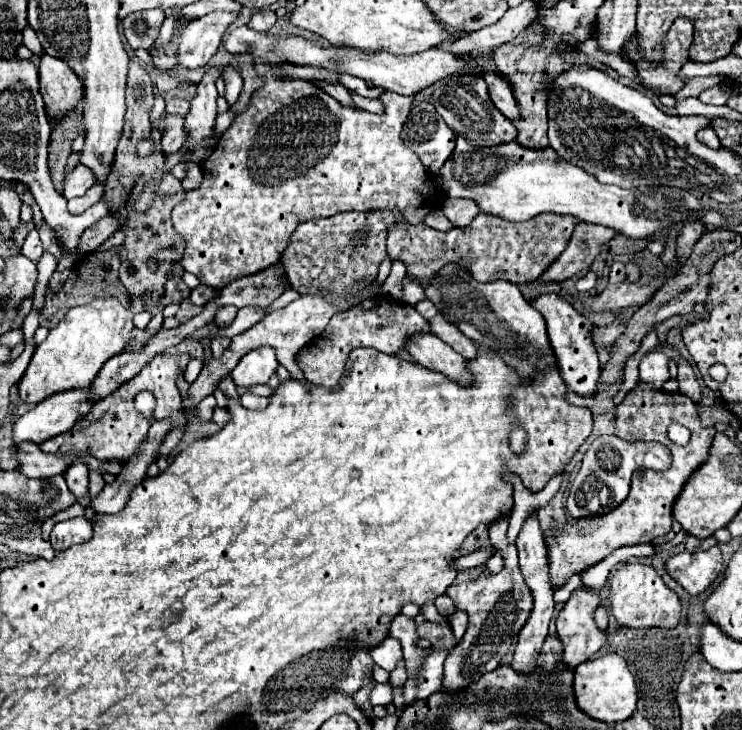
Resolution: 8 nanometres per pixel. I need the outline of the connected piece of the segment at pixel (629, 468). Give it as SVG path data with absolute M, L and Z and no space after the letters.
M615 434L597 436L583 456L581 470L571 482L567 496L567 512L575 520L607 514L627 498L631 476L635 470L639 470L639 466L667 470L669 464L671 464L671 452L667 450L667 446L659 442L627 442Z

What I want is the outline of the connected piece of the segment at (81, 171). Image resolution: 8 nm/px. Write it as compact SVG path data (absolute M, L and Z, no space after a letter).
M83 164L77 166L73 170L73 174L65 180L65 186L63 186L63 196L69 200L69 198L75 198L75 196L83 196L91 186L95 184L95 176L91 170L87 170Z

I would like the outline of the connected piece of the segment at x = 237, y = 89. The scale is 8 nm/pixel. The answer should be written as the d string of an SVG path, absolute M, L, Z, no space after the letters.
M227 66L223 72L223 80L225 80L225 100L229 106L233 106L243 90L243 78L233 66Z

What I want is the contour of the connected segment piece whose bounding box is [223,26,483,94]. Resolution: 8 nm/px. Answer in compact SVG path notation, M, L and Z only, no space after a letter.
M249 26L225 30L223 48L231 56L249 54L255 60L263 60L265 64L273 64L277 60L287 60L295 66L313 66L313 68L321 68L321 70L329 70L329 72L351 74L351 76L363 78L365 82L371 82L373 86L379 86L383 90L391 90L397 94L415 94L415 92L431 86L433 82L437 82L449 74L467 70L467 68L471 74L483 74L483 70L475 70L471 64L455 58L451 52L447 52L443 48L431 48L431 50L425 50L421 54L411 54L411 56L391 54L389 50L363 52L363 50L355 50L349 46L321 46L317 40L309 40L309 38L295 36L295 34L269 34L269 32L263 34L263 32L251 30Z

